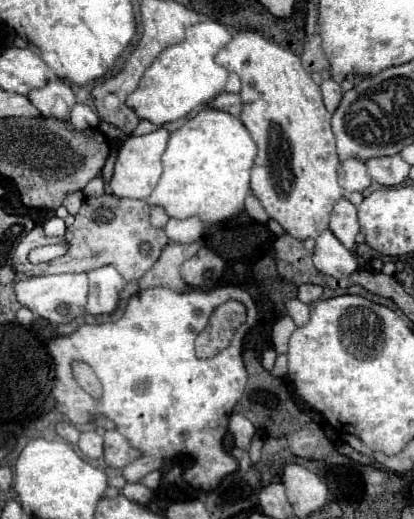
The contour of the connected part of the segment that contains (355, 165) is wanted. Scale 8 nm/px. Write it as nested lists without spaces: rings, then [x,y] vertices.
[[[347,158],[339,162],[339,184],[347,192],[363,192],[371,184],[371,176],[365,168],[365,162],[359,158]]]

